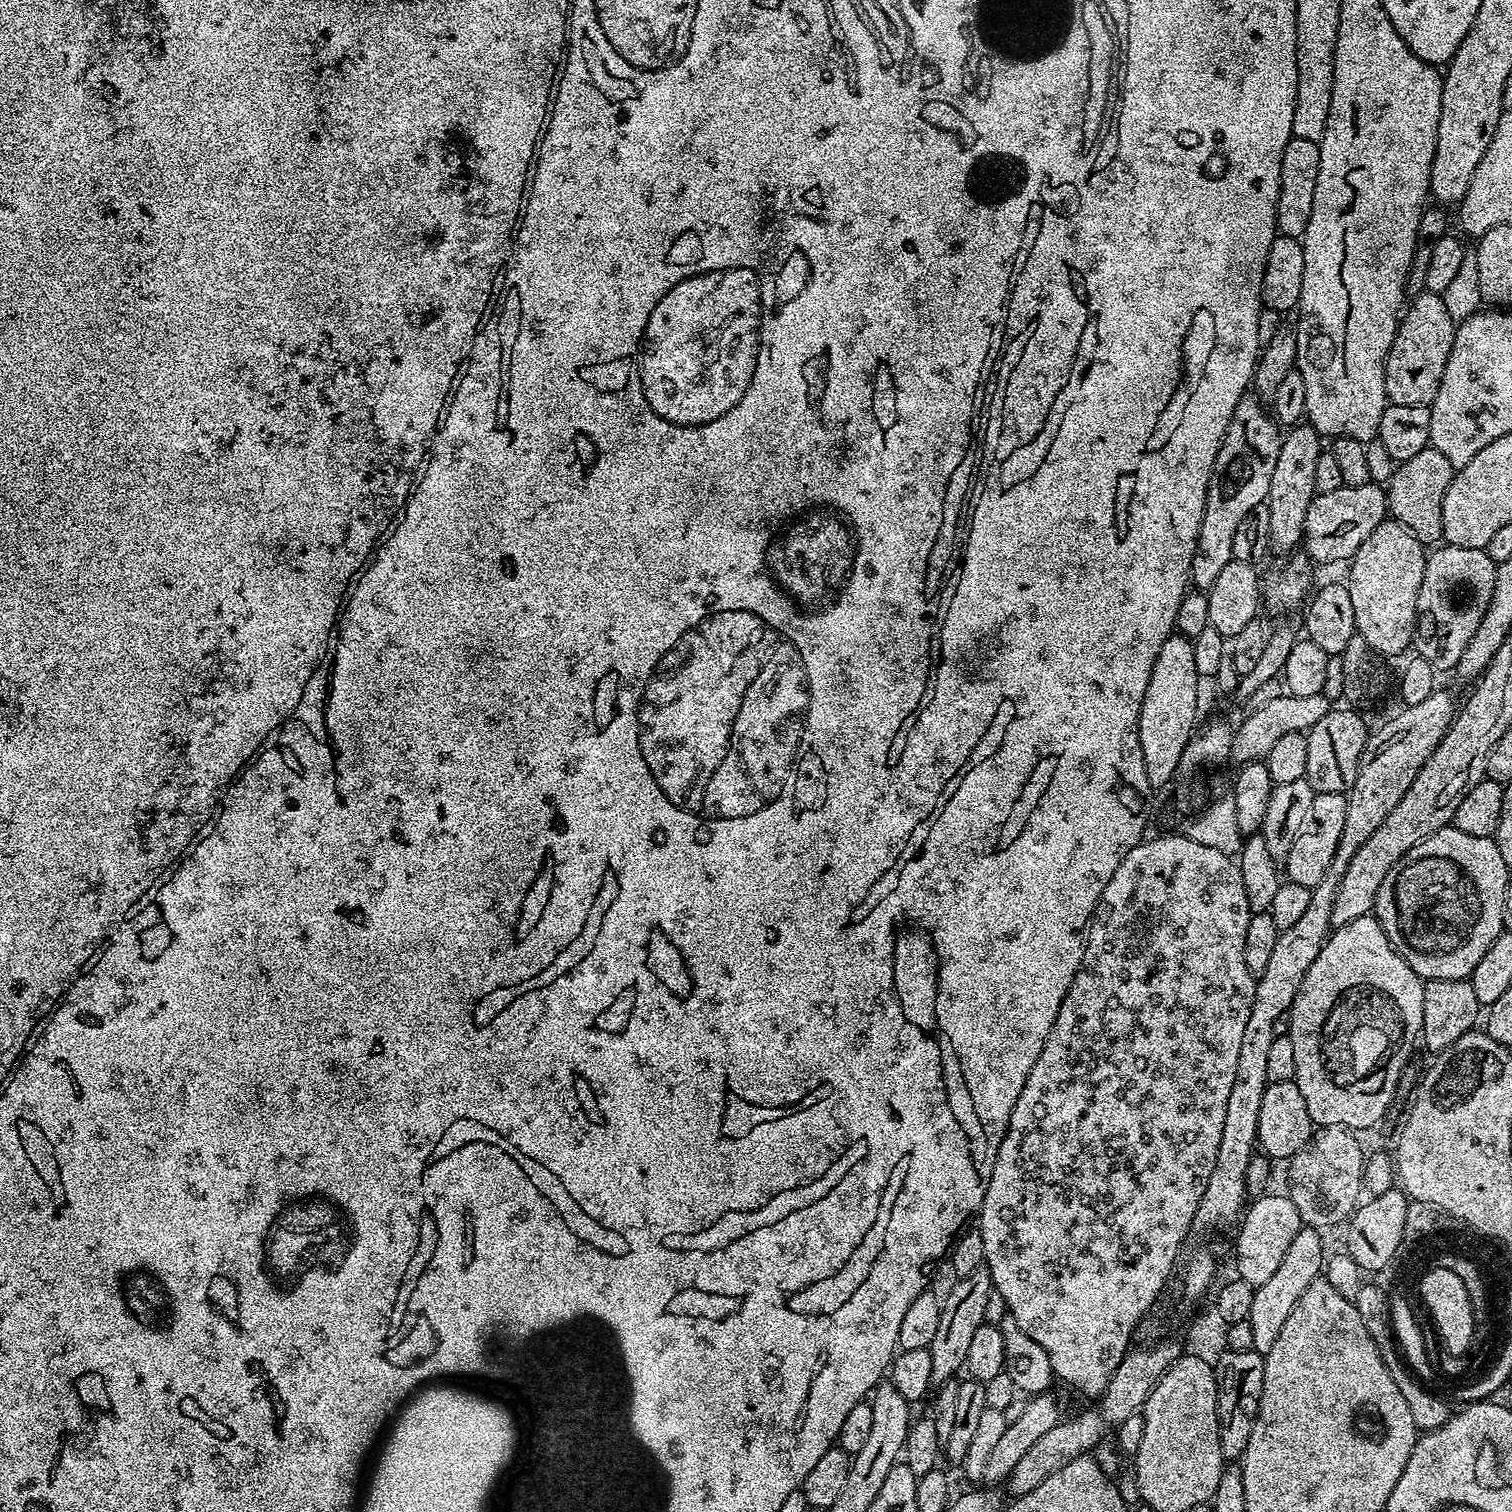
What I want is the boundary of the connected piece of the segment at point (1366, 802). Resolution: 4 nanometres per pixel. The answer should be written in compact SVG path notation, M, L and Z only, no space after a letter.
M1443 690L1434 691L1430 694L1430 698L1425 698L1417 704L1401 707L1401 709L1393 720L1386 721L1377 732L1375 729L1369 735L1368 744L1364 748L1358 766L1358 774L1354 778L1354 786L1346 794L1348 798L1346 822L1342 826L1342 838L1338 838L1338 856L1334 856L1336 860L1342 858L1344 873L1346 866L1350 864L1350 858L1354 858L1354 854L1358 852L1358 846L1362 846L1362 842L1366 842L1366 838L1370 838L1370 834L1374 834L1374 830L1378 830L1378 826L1382 826L1382 822L1386 822L1386 814L1390 814L1390 810L1394 810L1394 806L1398 806L1398 802L1402 802L1402 794L1406 794L1406 790L1410 790L1414 778L1418 778L1418 770L1422 770L1422 766L1428 761L1430 754L1434 754L1438 742L1442 742L1442 738L1452 725L1454 704L1452 708L1452 700Z

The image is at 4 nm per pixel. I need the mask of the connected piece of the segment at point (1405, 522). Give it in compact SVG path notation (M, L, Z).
M1434 447L1423 448L1414 458L1399 461L1394 474L1388 479L1386 495L1388 497L1387 515L1395 523L1413 532L1417 540L1440 540L1444 535L1442 530L1442 506L1444 495L1450 486L1454 469L1446 454L1442 454Z

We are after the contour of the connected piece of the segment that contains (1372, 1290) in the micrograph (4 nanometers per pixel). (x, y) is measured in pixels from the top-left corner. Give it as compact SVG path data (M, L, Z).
M1364 1282L1360 1285L1358 1298L1354 1303L1366 1330L1370 1334L1370 1338L1376 1343L1376 1349L1386 1366L1386 1370L1390 1370L1390 1378L1394 1378L1398 1390L1402 1390L1402 1398L1406 1398L1406 1406L1410 1406L1410 1415L1414 1418L1417 1429L1421 1433L1426 1433L1442 1427L1449 1418L1450 1407L1448 1408L1447 1402L1439 1400L1434 1393L1427 1392L1419 1384L1418 1381L1420 1380L1410 1371L1408 1364L1402 1359L1397 1343L1393 1339L1392 1324L1389 1320L1389 1297L1386 1293L1384 1294L1378 1285Z

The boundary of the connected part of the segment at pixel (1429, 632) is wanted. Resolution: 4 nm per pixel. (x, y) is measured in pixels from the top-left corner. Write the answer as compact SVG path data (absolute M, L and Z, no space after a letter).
M1448 544L1437 552L1429 551L1424 562L1422 586L1418 586L1416 629L1412 635L1415 655L1426 658L1437 673L1455 669L1462 650L1470 644L1490 594L1494 594L1496 564L1482 548Z

